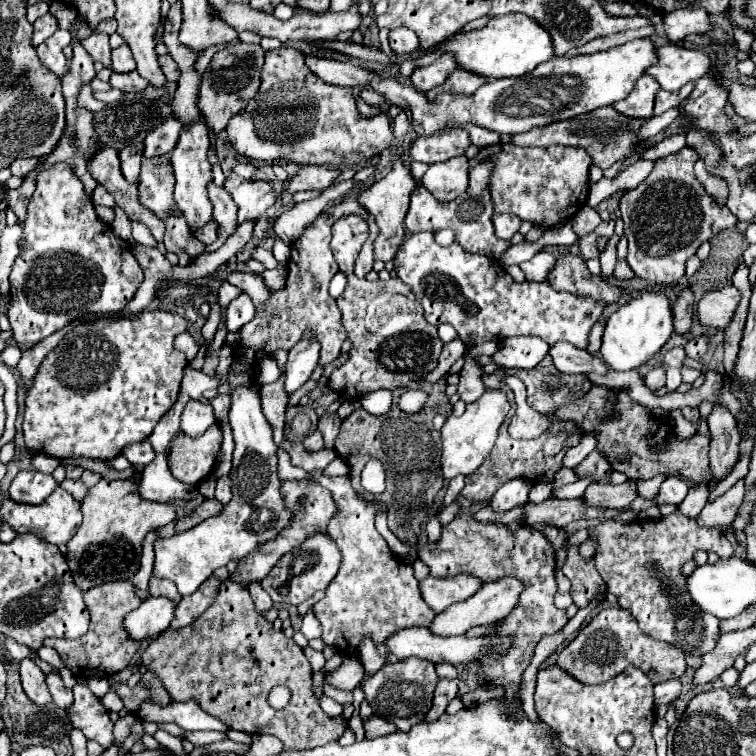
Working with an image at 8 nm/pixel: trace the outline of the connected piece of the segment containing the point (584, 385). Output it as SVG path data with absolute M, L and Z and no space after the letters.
M546 356L532 370L514 370L528 390L528 406L540 414L558 412L566 402L574 402L584 396L590 382L584 374L562 374L556 370L550 356Z

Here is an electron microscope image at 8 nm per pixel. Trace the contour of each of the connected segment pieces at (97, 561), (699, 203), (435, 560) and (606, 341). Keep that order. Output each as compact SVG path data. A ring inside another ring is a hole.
M102 478L98 484L88 488L88 494L80 502L80 510L84 518L74 538L66 544L66 562L72 572L74 584L82 592L106 582L130 580L140 568L144 536L150 530L166 526L176 518L170 504L142 500L138 496L138 486L130 480Z
M682 148L676 154L664 156L654 162L654 170L650 176L636 186L634 190L628 190L620 198L620 212L624 220L624 234L628 238L628 256L626 262L634 270L634 274L642 280L654 282L654 284L674 284L684 276L686 270L686 260L696 254L698 246L702 242L708 242L714 234L720 230L732 228L736 224L736 218L728 212L728 208L720 208L714 204L714 200L704 192L702 184L694 178L694 162L696 162L696 152L692 148Z
M458 516L448 526L442 528L442 538L436 546L426 544L424 548L418 546L418 558L430 568L434 578L446 578L456 574L472 574L480 578L484 584L496 582L506 576L514 576L522 582L522 592L518 598L516 608L496 626L494 632L486 636L506 636L512 640L506 652L498 650L482 650L482 658L476 670L478 682L488 686L502 686L504 698L520 702L520 682L522 674L528 668L536 644L550 634L556 634L568 622L566 610L558 610L554 606L556 594L556 580L554 580L554 548L546 540L546 536L530 526L522 526L516 534L510 534L506 524L492 524L492 522L476 522L472 516Z
M644 290L638 298L620 306L606 322L602 338L602 356L608 368L612 370L634 370L648 362L670 338L674 332L674 316L670 300L662 290Z

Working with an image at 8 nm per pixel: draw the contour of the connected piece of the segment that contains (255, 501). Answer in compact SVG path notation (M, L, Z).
M236 386L230 400L228 420L236 442L230 470L234 498L224 506L220 516L204 520L196 528L174 534L172 538L160 538L154 542L154 576L172 580L182 596L194 594L216 568L226 566L228 562L238 562L258 544L276 538L290 520L290 512L284 508L284 500L280 496L280 480L276 472L278 446L272 440L272 428L260 406L260 386Z

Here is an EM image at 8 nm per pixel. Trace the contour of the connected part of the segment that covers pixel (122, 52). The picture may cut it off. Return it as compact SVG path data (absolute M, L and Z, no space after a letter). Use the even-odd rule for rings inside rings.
M118 46L118 48L112 50L110 68L114 72L132 72L132 70L136 70L136 62L134 62L134 56L132 56L128 46Z

